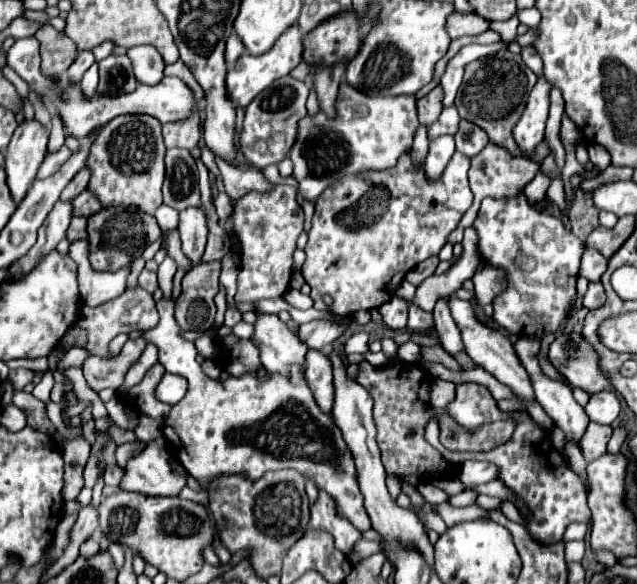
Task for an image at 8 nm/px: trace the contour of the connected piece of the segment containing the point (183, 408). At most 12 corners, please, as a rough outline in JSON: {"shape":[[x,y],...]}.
{"shape":[[157,270],[143,334],[185,398],[163,424],[197,480],[301,470],[361,532],[355,462],[293,378],[207,378]]}

